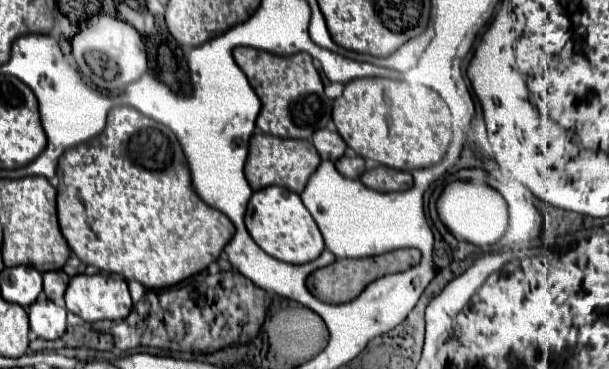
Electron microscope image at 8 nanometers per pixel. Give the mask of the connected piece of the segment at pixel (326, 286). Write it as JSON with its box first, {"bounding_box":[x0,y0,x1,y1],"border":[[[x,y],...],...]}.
{"bounding_box":[307,248,421,304],"border":[[[405,248],[405,250],[395,250],[395,252],[387,252],[383,256],[373,256],[373,258],[363,258],[363,260],[335,260],[333,264],[315,270],[313,274],[309,274],[307,278],[307,288],[309,292],[329,304],[343,304],[343,302],[351,302],[353,298],[357,298],[367,284],[371,284],[373,280],[377,280],[379,276],[387,276],[391,272],[405,272],[409,268],[413,268],[419,262],[421,254],[415,248]]]}

